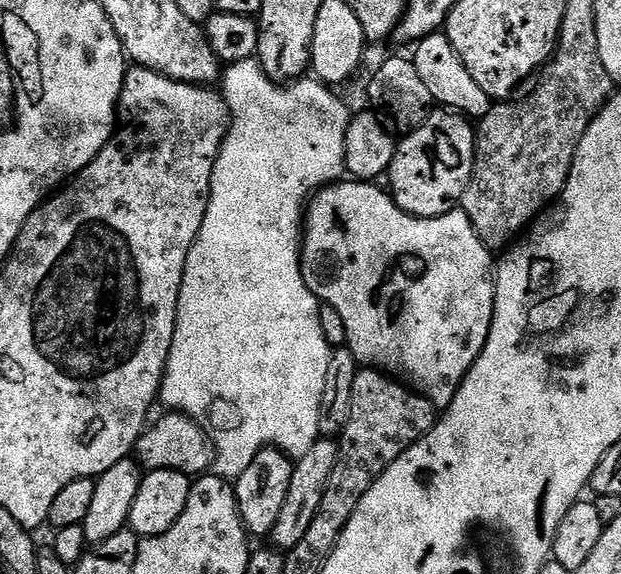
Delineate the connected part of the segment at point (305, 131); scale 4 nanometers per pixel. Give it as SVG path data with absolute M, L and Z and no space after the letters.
M258 60L230 64L222 74L221 94L231 111L231 122L222 148L215 159L210 179L210 197L207 200L206 215L203 218L198 237L185 261L183 280L179 290L179 304L175 310L175 332L171 348L167 353L167 366L161 384L161 403L175 413L182 413L203 428L213 448L213 471L222 479L238 479L253 461L253 457L265 447L274 447L288 457L302 457L309 453L315 440L320 438L319 412L323 410L323 394L327 388L327 374L333 365L333 348L328 345L319 324L321 306L315 294L303 283L301 264L301 228L305 202L320 187L338 182L346 172L344 161L345 137L353 118L346 103L337 97L326 84L317 79L300 78L294 83L279 84L263 71Z

